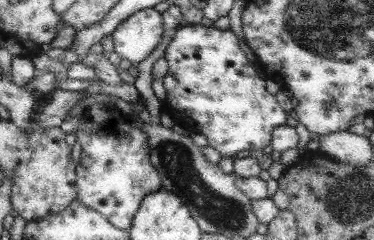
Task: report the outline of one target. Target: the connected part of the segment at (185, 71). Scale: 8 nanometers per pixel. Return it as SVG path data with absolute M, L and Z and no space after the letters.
M181 24L165 47L167 73L162 77L165 93L165 106L173 110L171 119L184 130L204 135L207 145L220 153L222 160L232 160L239 151L250 151L270 145L275 127L285 124L285 111L275 103L273 95L265 91L263 79L255 77L255 69L249 65L247 57L241 53L241 41L229 29L201 26L200 24Z

